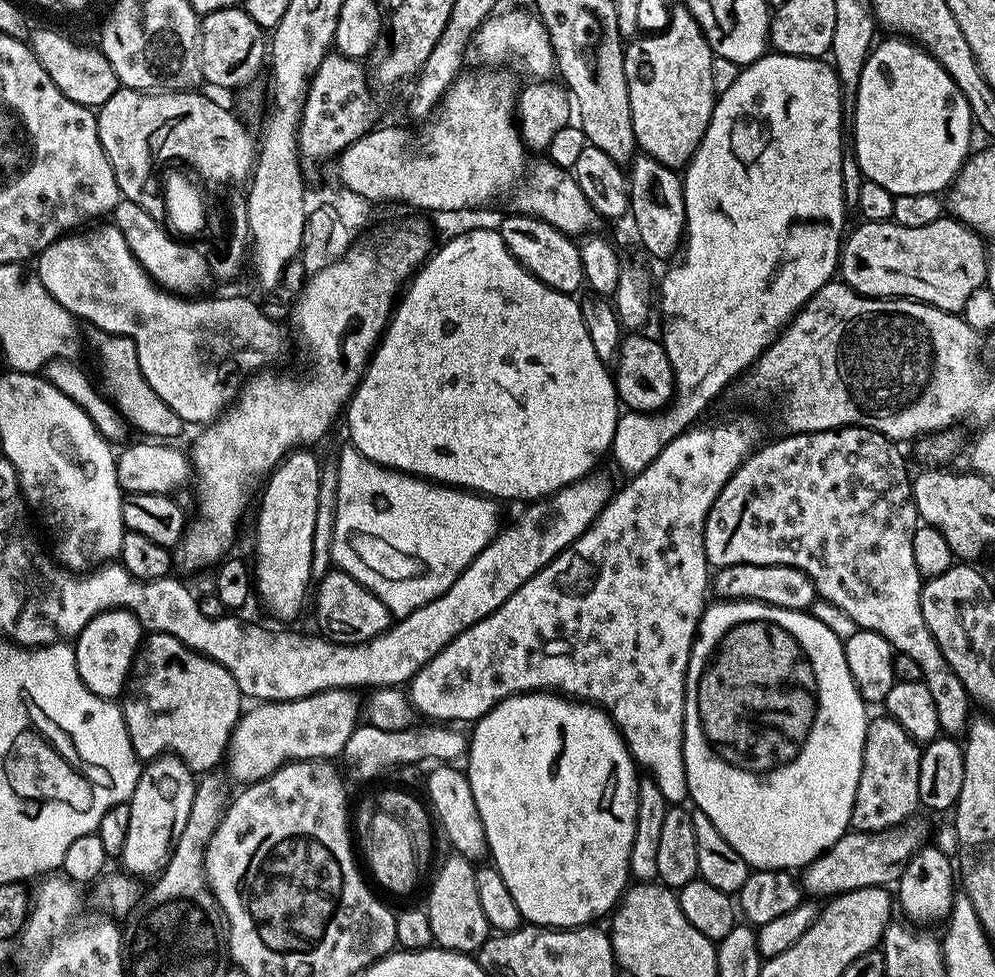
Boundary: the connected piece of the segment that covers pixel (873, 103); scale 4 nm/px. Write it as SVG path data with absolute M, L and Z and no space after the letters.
M899 35L887 38L868 56L856 91L856 117L850 120L850 140L856 143L860 173L894 197L943 193L973 147L972 108L954 78L929 52Z

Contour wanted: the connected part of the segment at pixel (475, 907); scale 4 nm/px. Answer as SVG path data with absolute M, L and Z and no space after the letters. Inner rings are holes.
M448 854L428 888L426 911L430 920L432 939L439 947L451 952L479 952L489 938L490 929L486 922L486 914L482 914L482 906L478 902L476 868L473 861L465 856Z

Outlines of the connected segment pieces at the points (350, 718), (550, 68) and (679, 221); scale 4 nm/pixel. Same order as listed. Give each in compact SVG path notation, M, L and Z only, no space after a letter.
M331 688L297 700L253 703L252 709L241 715L228 739L227 779L247 786L264 780L289 760L331 761L339 757L362 716L362 700L356 696L359 695L355 691L346 688Z
M512 8L509 12L497 11L482 22L480 29L473 35L470 47L471 55L476 55L480 66L491 66L500 70L504 64L513 64L521 68L528 75L528 78L535 78L544 82L553 75L556 68L556 55L552 52L552 42L548 37L548 30L541 22L535 11L523 12L520 8Z
M637 154L626 172L628 206L632 224L640 244L652 256L664 260L681 251L684 239L684 186L682 176L675 168L662 166L654 158Z

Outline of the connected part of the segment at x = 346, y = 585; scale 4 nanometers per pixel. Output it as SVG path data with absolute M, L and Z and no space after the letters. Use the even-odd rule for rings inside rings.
M329 570L327 573L325 573L323 577L321 577L318 580L318 583L315 585L314 600L315 600L315 596L316 596L316 624L318 627L321 628L321 629L317 628L317 629L319 629L319 631L323 633L323 635L327 637L327 639L337 644L361 644L362 642L366 642L370 638L374 638L378 634L382 634L390 626L390 613L388 607L385 606L384 603L381 602L380 599L376 597L376 595L374 595L373 592L363 588L362 585L360 585L357 582L357 580L355 580L354 578L350 578L350 574L346 574L345 572L341 572L339 570Z

